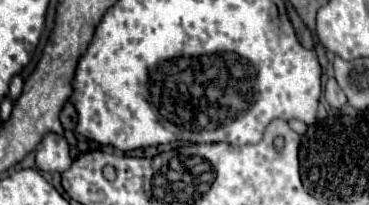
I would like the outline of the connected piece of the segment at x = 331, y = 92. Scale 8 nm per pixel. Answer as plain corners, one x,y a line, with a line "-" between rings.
330,77
326,81
326,101
330,103
330,107
344,107
348,101
346,101
346,95
342,93
342,89
336,85
336,79

